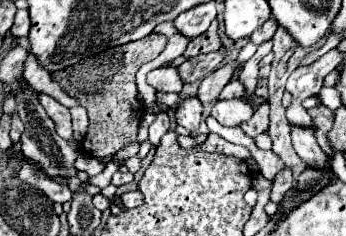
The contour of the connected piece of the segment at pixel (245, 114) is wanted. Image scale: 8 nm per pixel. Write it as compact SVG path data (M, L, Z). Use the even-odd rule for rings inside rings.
M231 99L231 101L217 101L211 109L211 115L225 127L237 127L243 121L247 121L253 115L253 107L243 99Z

